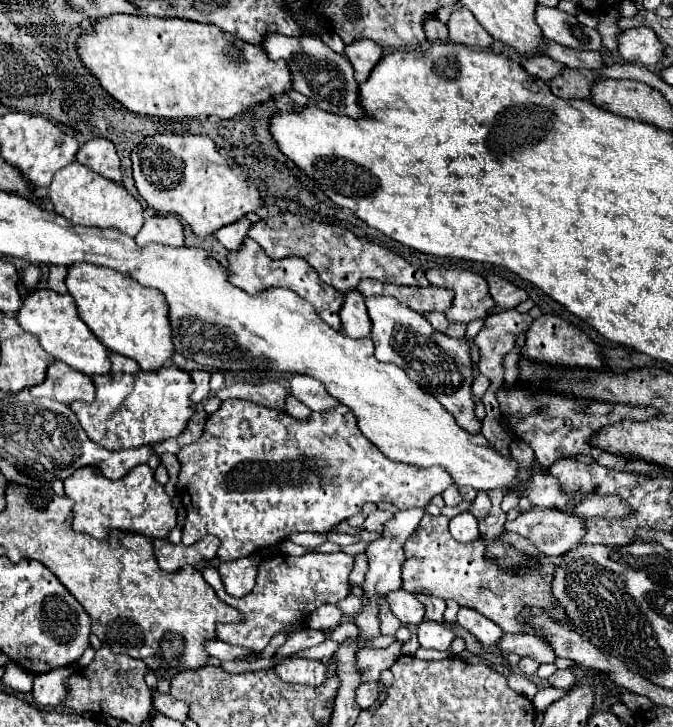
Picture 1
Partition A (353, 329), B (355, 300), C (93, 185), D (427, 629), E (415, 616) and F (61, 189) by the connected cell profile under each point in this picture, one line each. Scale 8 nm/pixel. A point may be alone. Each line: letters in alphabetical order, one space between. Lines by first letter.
A B
C F
D
E

